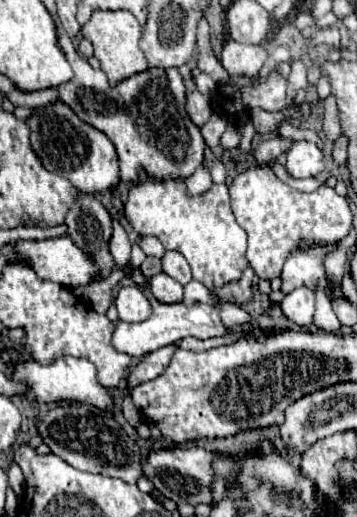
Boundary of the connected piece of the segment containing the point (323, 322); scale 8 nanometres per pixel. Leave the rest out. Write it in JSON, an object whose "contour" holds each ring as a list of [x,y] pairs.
{"contour":[[[315,287],[315,289],[317,289],[317,311],[315,311],[313,323],[315,323],[319,329],[323,329],[323,331],[337,333],[337,331],[341,329],[341,323],[339,323],[339,319],[333,315],[329,297],[323,293],[323,287]]]}

